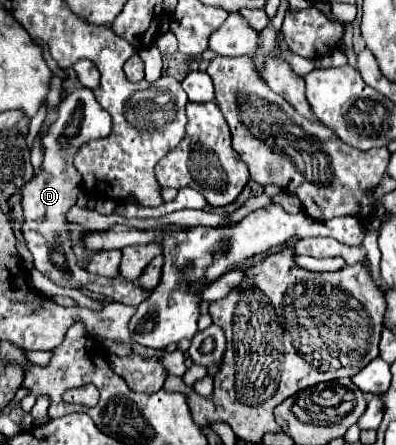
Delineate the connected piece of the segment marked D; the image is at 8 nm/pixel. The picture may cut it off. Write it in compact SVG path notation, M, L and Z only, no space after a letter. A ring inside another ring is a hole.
M87 87L75 89L71 95L67 95L61 101L59 119L53 123L51 131L43 139L45 155L43 155L41 175L33 177L23 187L25 225L21 231L25 235L27 247L33 253L35 269L39 269L45 277L49 277L59 287L73 287L73 289L85 287L85 289L89 289L93 293L101 293L101 295L109 295L111 279L91 275L77 265L77 259L75 259L73 251L69 249L69 241L67 241L65 213L77 201L77 195L81 193L81 175L73 167L73 155L85 141L107 137L109 133L111 133L111 117L95 101L93 91ZM63 273L65 273L65 277L63 277Z

